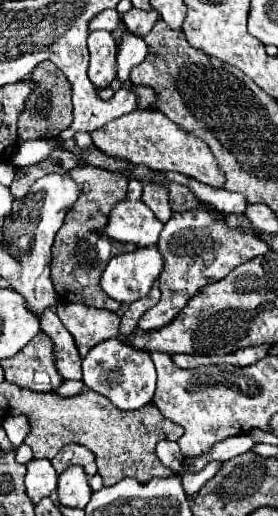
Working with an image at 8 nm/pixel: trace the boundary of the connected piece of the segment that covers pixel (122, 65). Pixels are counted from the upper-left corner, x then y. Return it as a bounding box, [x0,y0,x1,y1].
[118,35,148,83]

